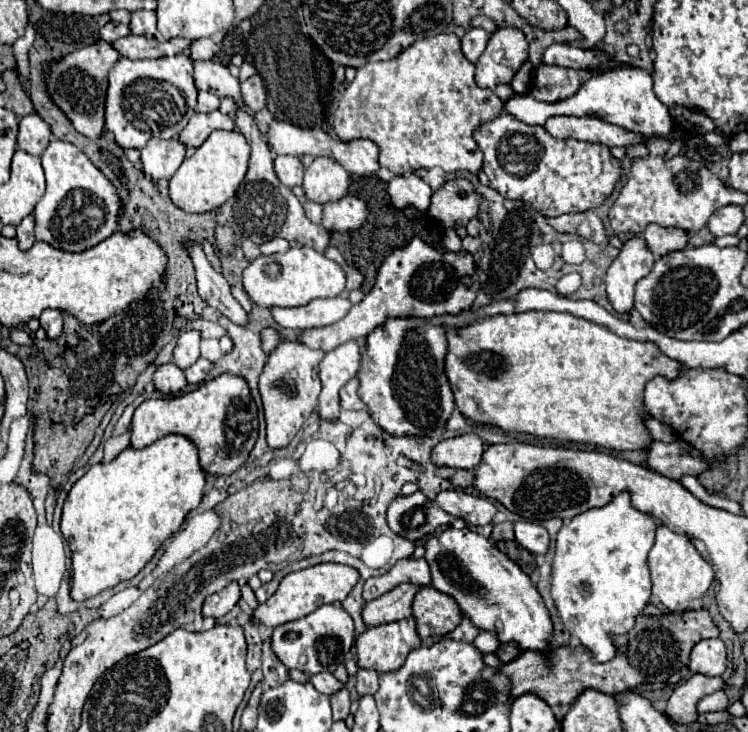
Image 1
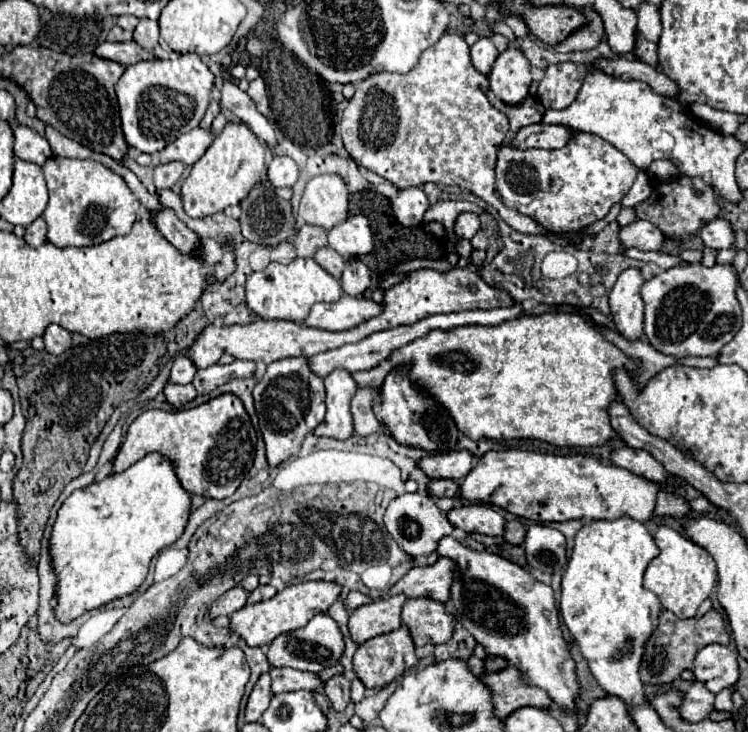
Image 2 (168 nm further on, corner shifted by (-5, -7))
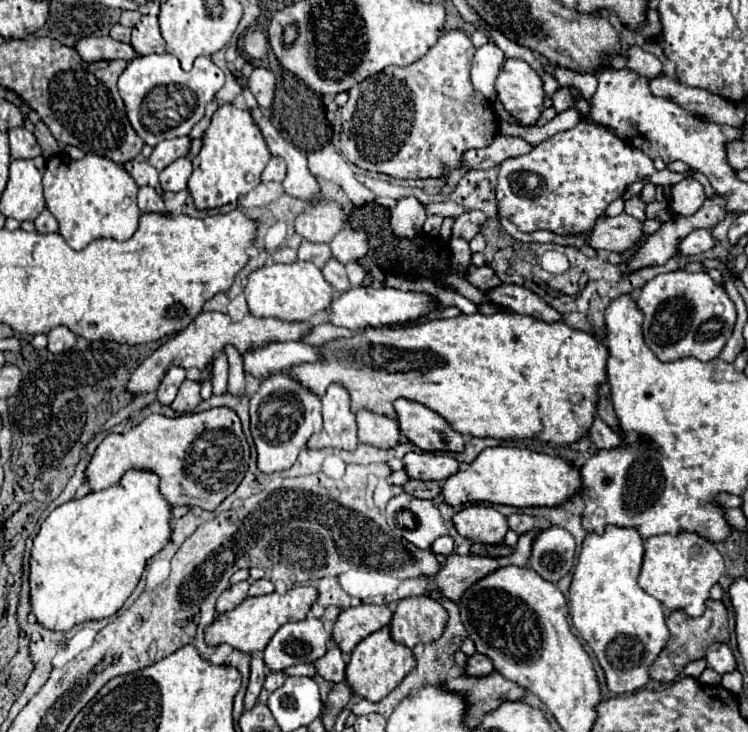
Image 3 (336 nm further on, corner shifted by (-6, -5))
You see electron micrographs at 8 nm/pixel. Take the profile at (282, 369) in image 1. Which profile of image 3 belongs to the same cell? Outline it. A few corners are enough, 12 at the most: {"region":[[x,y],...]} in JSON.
{"region":[[286,372],[250,398],[258,470],[290,468],[322,430],[320,398]]}

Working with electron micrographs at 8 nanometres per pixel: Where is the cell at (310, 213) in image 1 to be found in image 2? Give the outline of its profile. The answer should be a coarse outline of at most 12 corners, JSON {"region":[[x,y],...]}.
{"region":[[299,226],[293,244],[297,256],[313,258],[327,246],[319,226]]}

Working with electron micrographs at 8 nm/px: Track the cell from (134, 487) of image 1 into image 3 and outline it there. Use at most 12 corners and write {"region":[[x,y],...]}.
{"region":[[152,470],[52,510],[36,620],[116,614],[170,542]]}

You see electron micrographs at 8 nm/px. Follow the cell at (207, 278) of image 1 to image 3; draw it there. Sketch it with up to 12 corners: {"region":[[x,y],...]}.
{"region":[[150,186],[138,192],[140,212],[168,214],[162,196]]}

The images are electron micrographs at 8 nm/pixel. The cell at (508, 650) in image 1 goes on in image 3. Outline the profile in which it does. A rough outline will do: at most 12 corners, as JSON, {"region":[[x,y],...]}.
{"region":[[488,656],[468,658],[466,674],[488,676],[494,666]]}

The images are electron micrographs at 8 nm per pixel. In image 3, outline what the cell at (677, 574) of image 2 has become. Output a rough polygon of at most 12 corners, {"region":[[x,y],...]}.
{"region":[[694,532],[646,540],[638,584],[702,616],[724,560]]}

